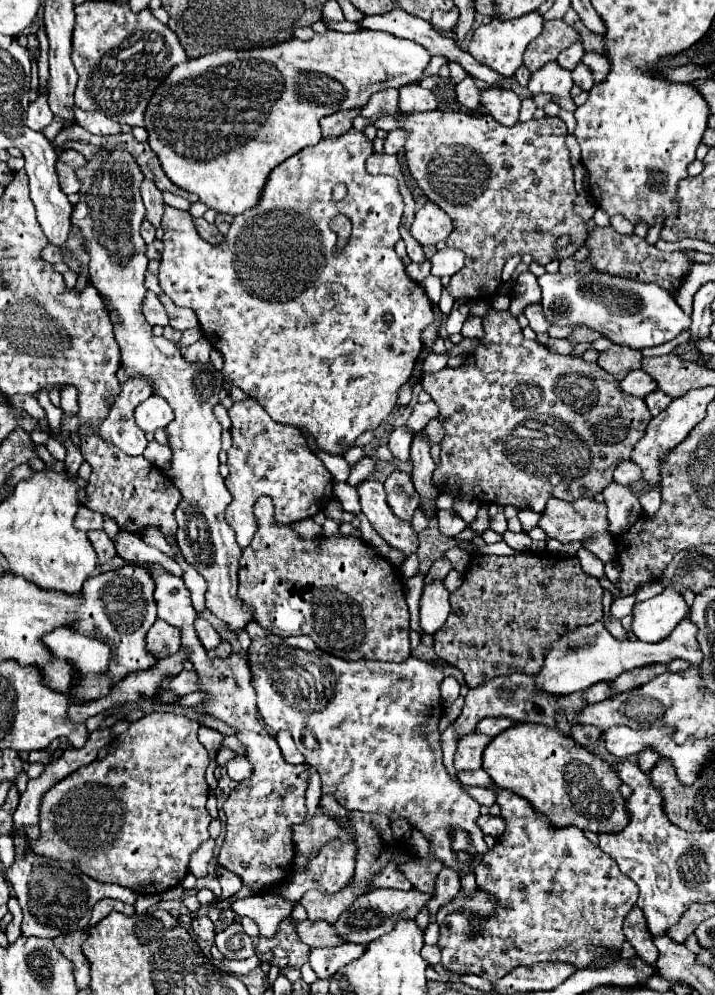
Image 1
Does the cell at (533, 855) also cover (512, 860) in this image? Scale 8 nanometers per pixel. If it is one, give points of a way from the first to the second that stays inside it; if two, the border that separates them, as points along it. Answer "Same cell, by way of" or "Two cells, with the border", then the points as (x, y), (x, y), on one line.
Same cell, by way of (525, 859)

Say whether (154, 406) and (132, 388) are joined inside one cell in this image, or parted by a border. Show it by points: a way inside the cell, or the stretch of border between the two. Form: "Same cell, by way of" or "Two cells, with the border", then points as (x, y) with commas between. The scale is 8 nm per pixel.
Two cells, with the border (146, 433), (136, 424), (134, 418), (134, 410), (143, 401), (146, 401), (152, 394), (154, 394)

